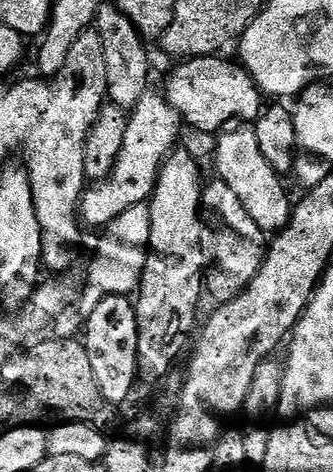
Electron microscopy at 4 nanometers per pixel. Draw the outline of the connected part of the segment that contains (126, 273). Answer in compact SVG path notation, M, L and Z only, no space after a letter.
M140 203L132 209L128 209L125 213L122 213L121 217L115 218L114 221L108 223L101 235L103 236L96 247L96 255L88 271L88 277L86 279L87 286L81 290L76 303L76 309L79 309L83 318L87 318L90 314L94 313L99 303L104 301L106 297L129 296L139 288L141 275L145 269L150 237L150 213L148 204Z

